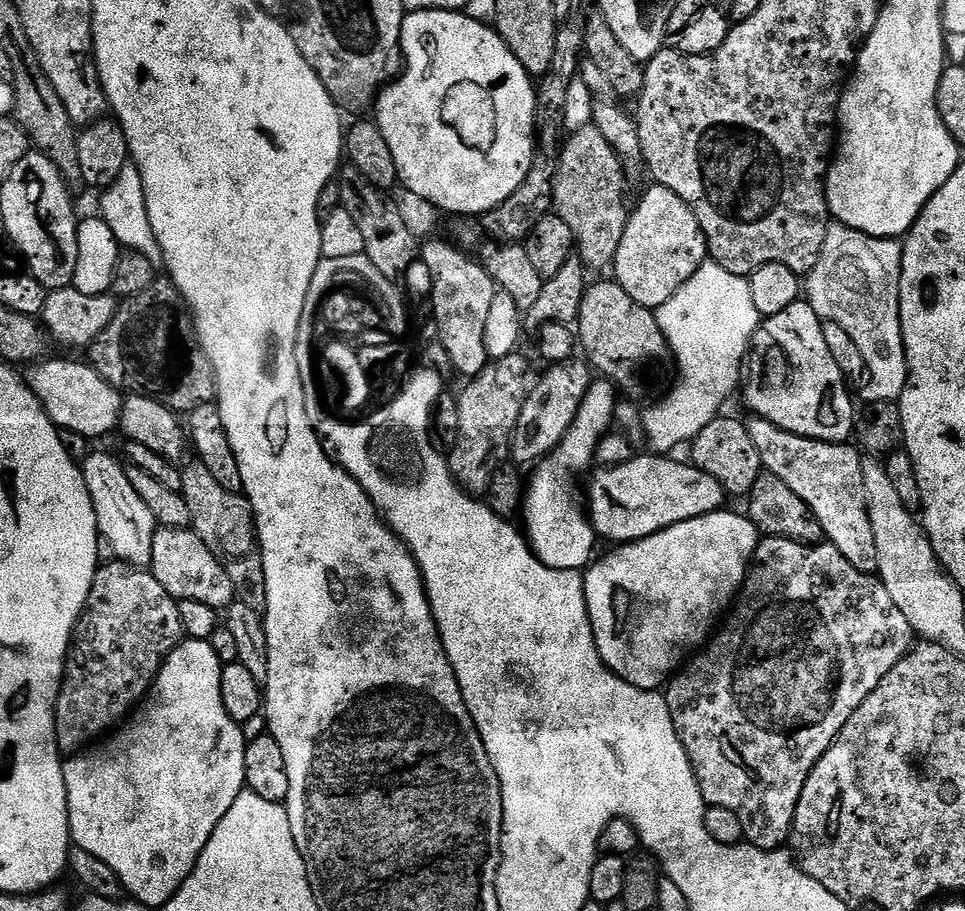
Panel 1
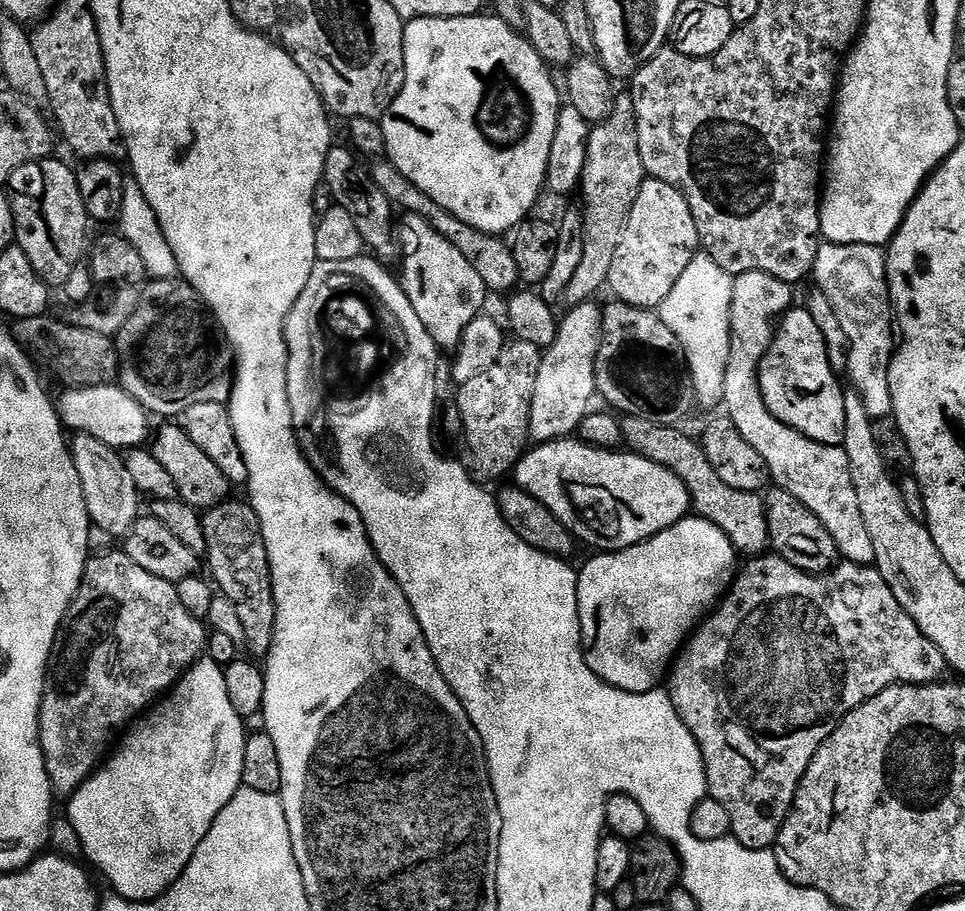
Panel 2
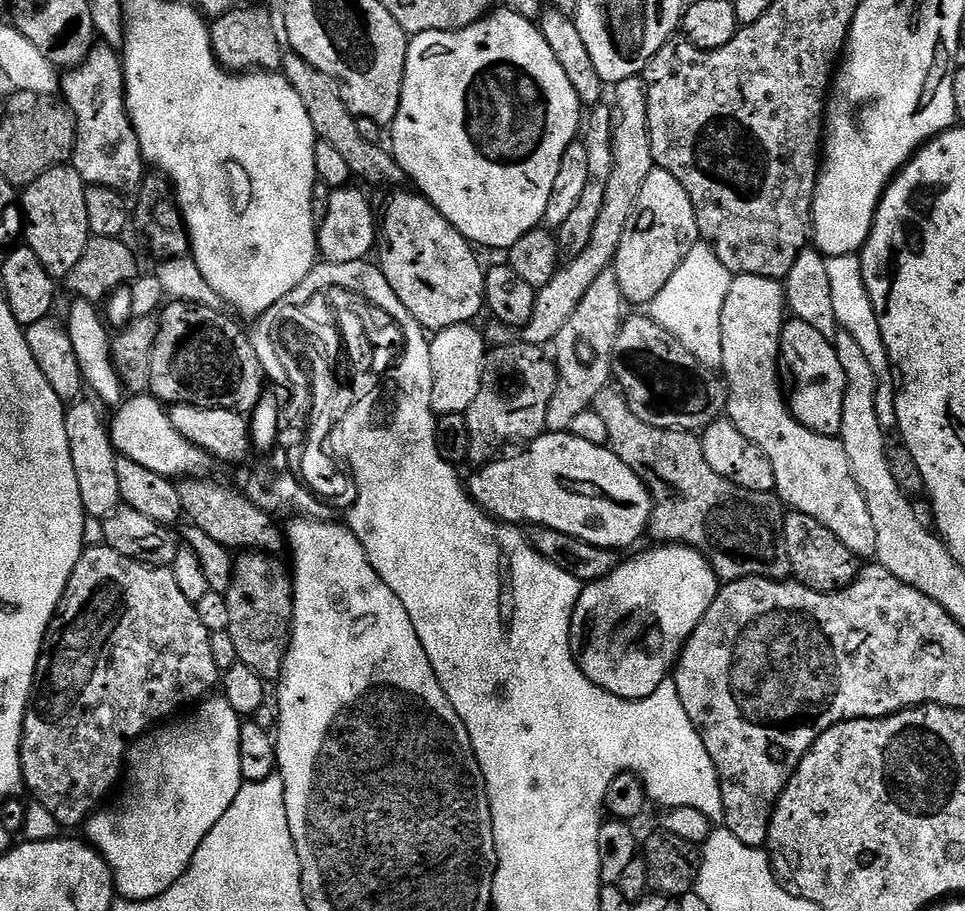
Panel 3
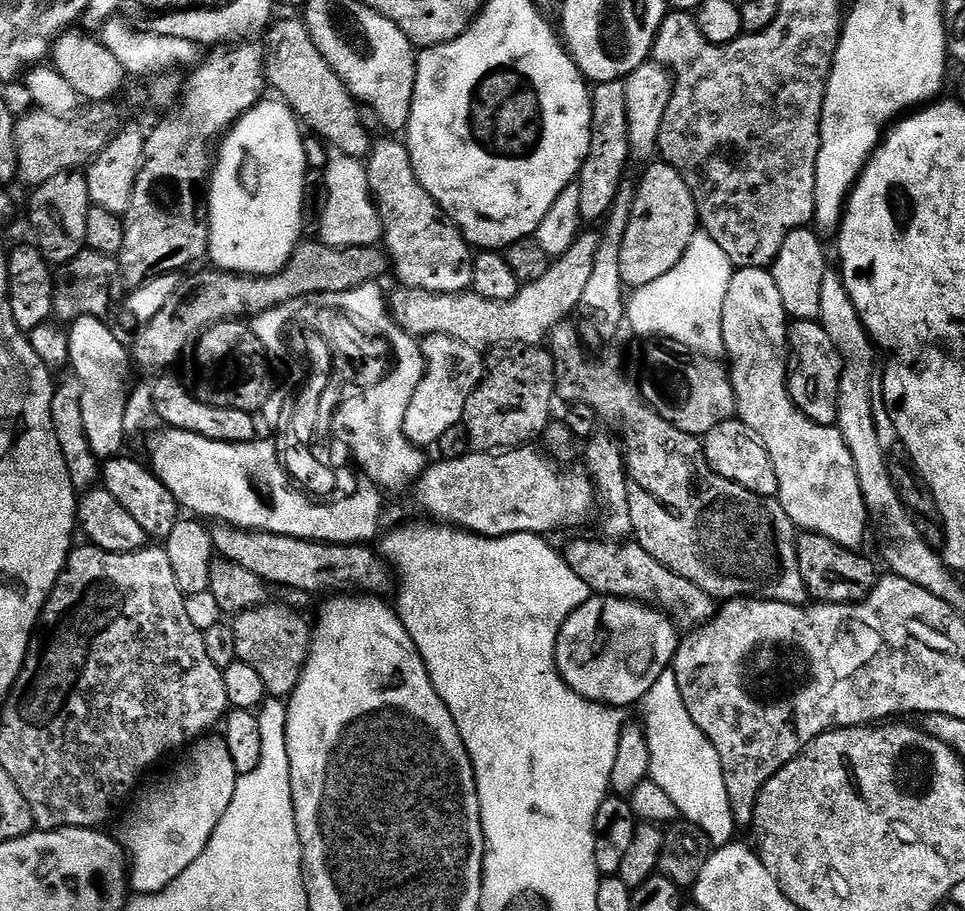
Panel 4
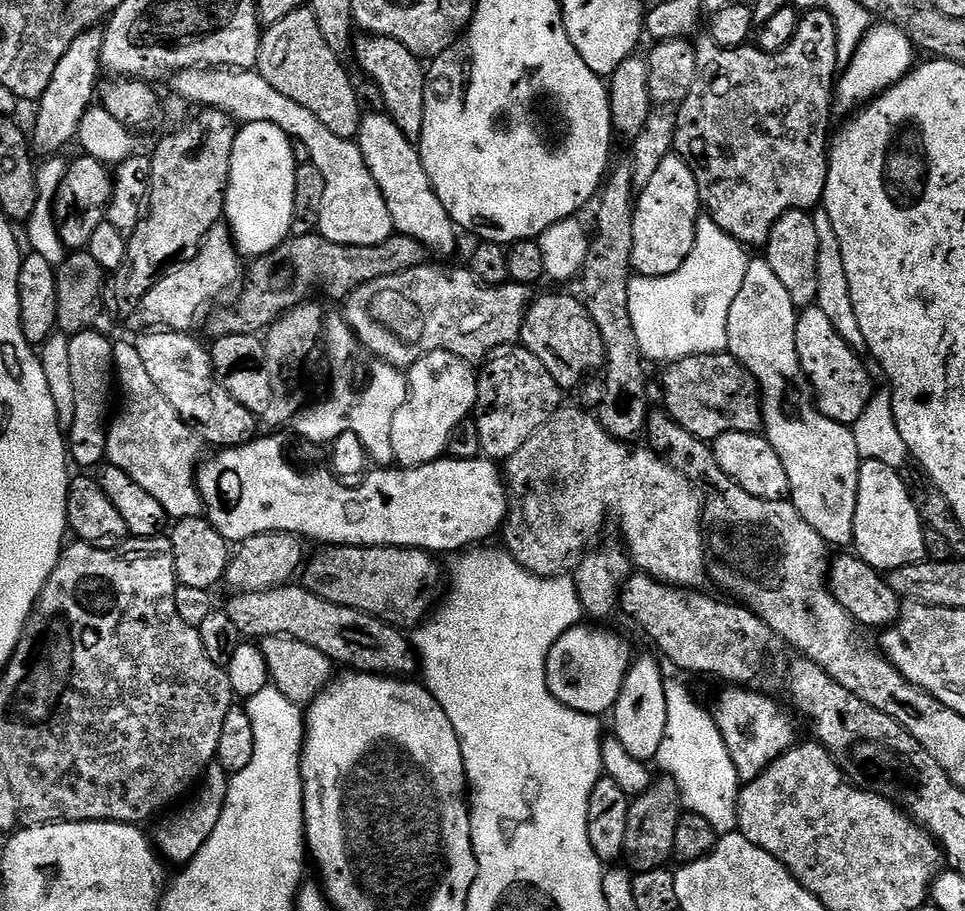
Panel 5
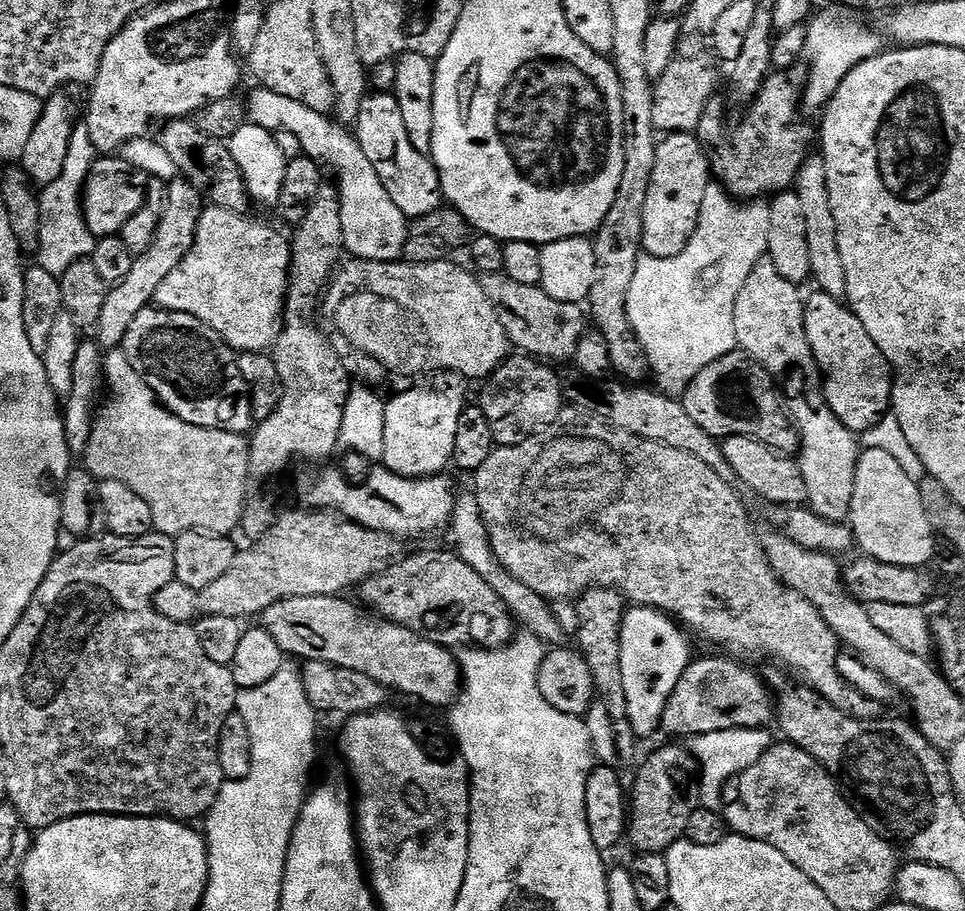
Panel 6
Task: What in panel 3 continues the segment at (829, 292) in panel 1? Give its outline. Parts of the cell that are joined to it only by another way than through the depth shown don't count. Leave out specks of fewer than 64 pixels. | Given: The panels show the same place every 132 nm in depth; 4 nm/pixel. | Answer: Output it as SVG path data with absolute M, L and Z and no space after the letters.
M859 255L830 256L826 259L827 277L830 278L831 305L834 306L834 318L839 327L862 346L862 354L870 361L870 370L876 375L876 409L881 428L896 428L896 390L897 377L894 375L891 360L888 359L886 342L882 342L882 330L878 326L878 318L874 314L874 306L870 302L870 294L866 290L866 282L862 282L862 266Z

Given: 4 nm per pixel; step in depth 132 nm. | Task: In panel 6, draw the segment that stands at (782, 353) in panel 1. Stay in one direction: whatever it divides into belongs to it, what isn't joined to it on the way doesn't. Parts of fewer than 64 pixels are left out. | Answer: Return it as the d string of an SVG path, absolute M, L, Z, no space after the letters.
M819 290L813 293L804 300L804 333L808 350L812 353L812 363L818 372L820 367L822 391L838 422L851 432L862 434L889 415L893 377L870 334L866 334L862 322L858 322L847 303Z

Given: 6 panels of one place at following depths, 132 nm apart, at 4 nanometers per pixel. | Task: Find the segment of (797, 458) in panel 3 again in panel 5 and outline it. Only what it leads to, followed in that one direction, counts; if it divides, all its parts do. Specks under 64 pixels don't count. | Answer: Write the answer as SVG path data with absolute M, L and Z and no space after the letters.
M749 259L746 278L742 278L742 290L730 306L728 319L727 351L739 360L749 374L760 384L762 397L762 432L774 446L782 466L786 466L786 476L790 478L790 503L822 534L830 546L853 543L855 506L858 502L858 484L862 463L856 445L856 433L849 425L839 424L821 414L814 403L814 393L804 374L804 367L796 349L796 318L798 309L791 301L789 291L781 279L771 270L767 259Z

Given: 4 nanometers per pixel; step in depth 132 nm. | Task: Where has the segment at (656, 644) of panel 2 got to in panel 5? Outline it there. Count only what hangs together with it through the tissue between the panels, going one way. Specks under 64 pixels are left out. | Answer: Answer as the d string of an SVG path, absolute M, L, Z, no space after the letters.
M577 626L566 630L548 655L546 662L546 678L550 686L550 694L558 698L570 710L578 710L587 716L597 718L611 713L622 694L624 675L633 659L632 648L616 632L607 632L607 627Z

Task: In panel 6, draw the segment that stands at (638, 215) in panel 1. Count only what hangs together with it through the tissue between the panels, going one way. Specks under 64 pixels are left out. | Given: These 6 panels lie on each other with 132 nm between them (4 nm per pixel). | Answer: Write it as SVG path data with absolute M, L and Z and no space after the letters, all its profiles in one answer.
M674 132L657 143L654 174L642 214L642 248L654 258L674 258L686 250L698 226L702 198L710 183L710 161L703 144L693 133Z

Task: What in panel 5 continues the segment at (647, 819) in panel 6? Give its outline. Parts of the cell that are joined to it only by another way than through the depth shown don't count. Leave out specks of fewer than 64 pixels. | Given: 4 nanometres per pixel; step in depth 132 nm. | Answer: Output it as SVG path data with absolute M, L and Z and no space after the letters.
M671 778L653 779L652 785L632 800L630 818L626 818L626 864L633 873L663 868L674 856L674 834L682 815L680 787Z

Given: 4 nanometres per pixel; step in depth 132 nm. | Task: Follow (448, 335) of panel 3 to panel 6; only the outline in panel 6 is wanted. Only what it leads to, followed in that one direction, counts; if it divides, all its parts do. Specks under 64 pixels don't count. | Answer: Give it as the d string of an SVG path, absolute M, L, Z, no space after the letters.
M424 384L421 388L408 388L384 405L383 467L399 476L435 476L452 464L454 434L458 418L466 406L464 392L456 384Z

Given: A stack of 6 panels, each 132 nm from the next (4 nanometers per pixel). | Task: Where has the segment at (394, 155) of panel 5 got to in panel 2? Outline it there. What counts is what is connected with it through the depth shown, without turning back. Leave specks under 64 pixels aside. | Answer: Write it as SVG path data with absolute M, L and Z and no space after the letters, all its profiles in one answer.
M411 214L401 215L398 220L398 244L402 249L402 256L404 252L404 269L398 272L398 279L404 287L406 298L410 298L410 306L414 306L414 314L422 318L422 326L426 326L437 348L459 348L466 326L470 326L470 322L474 322L474 318L485 311L484 299L489 299L490 296L478 270L474 270L474 266L466 262L465 256L454 246L450 246L450 242L446 242L446 238L442 238L442 234L438 234L438 230L434 230L434 226L426 222L426 218L418 218Z

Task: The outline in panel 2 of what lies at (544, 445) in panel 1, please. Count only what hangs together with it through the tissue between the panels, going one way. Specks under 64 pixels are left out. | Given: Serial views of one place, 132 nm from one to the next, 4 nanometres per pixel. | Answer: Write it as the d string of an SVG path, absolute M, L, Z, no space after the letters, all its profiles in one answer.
M596 302L573 304L568 313L559 321L556 337L549 348L543 349L540 369L538 370L538 386L534 386L534 402L530 406L529 437L533 441L549 444L551 440L563 440L571 437L579 429L580 424L593 407L592 399L597 399L596 390L596 355L602 343L600 327L604 317L601 305Z

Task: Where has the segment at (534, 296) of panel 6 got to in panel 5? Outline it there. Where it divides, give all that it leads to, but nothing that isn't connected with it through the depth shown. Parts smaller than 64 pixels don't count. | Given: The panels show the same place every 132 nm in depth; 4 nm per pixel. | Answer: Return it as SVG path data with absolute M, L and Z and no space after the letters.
M537 295L528 305L520 340L547 368L555 369L556 360L572 372L592 372L595 368L603 369L606 364L602 334L598 334L598 326L594 326L594 318L590 318L583 299L577 297L575 300L572 296Z

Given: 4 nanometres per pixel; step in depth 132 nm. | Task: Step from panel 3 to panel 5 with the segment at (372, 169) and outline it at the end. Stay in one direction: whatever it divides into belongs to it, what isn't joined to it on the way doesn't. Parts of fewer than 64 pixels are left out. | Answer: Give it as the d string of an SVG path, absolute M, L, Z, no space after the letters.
M311 7L294 10L282 22L267 25L260 37L260 57L256 63L260 76L278 90L278 94L286 94L298 106L306 106L330 134L338 134L338 138L356 140L360 134L362 115L358 106L357 85L348 77L344 69L341 53L330 50L326 38L322 38L322 30L318 26L318 18L314 18Z

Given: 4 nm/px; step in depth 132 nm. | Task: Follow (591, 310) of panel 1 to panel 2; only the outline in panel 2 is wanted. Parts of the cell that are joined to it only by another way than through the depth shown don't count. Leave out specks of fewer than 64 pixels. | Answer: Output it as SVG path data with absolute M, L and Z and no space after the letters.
M612 302L609 308L603 309L603 314L600 327L602 343L596 355L596 390L602 400L604 396L605 402L613 404L617 408L615 411L624 416L637 416L665 426L683 425L683 420L691 414L692 407L697 407L698 401L688 359L674 330L670 330L655 311L629 304Z

